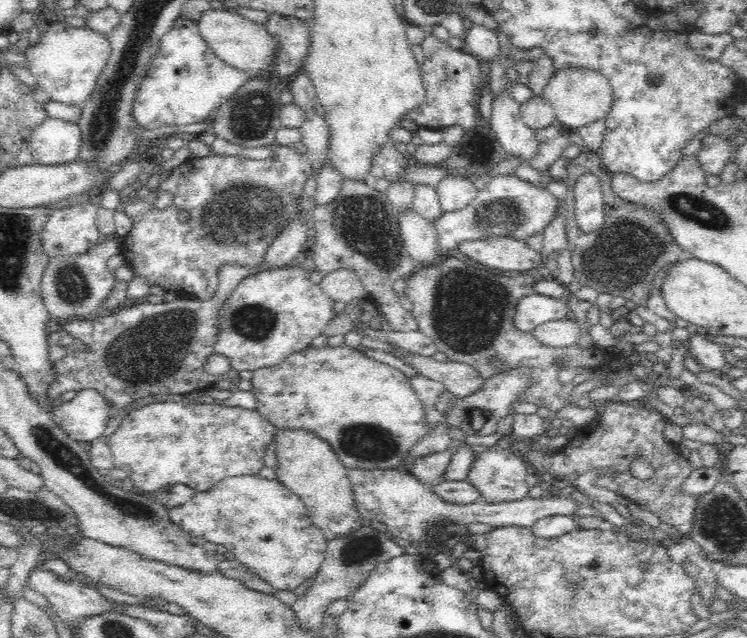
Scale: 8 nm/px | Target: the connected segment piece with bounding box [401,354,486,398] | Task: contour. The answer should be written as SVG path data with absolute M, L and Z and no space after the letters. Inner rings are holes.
M420 354L404 356L401 360L423 377L442 383L445 391L457 398L466 398L478 392L486 380L472 366L460 362L442 363Z

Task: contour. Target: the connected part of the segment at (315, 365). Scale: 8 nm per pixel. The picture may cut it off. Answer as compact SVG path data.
M344 343L337 348L332 346L326 346L324 348L314 348L312 345L292 356L288 356L284 362L280 364L268 366L268 368L262 368L253 372L251 379L252 390L256 397L256 410L264 417L270 424L273 424L278 428L295 428L296 430L307 430L312 434L315 434L318 438L321 438L324 442L330 445L330 448L334 450L334 455L338 457L338 461L342 462L342 465L348 470L363 469L397 469L402 460L409 456L410 449L419 441L422 440L432 429L435 424L428 423L424 416L424 409L418 399L417 392L412 388L409 378L404 373L400 372L388 364L383 364L368 358L363 355L359 349L354 349L346 346Z

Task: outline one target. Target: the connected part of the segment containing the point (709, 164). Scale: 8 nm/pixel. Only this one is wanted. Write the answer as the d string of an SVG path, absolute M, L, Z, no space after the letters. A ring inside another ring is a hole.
M706 136L696 151L697 161L706 174L718 176L729 160L731 140L729 136Z

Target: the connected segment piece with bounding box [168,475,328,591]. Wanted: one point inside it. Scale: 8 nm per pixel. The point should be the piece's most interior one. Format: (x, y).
(266, 526)

